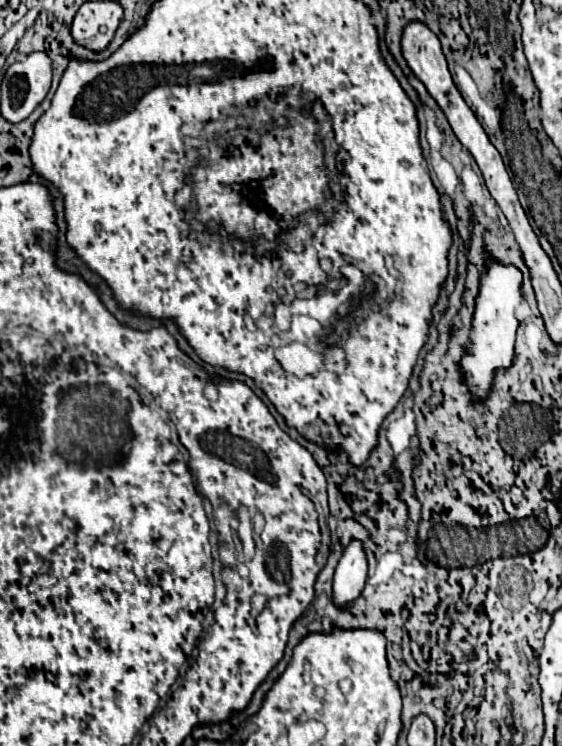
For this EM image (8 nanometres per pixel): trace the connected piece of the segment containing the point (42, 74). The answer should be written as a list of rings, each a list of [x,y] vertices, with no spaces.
[[[31,52],[27,56],[23,56],[21,60],[13,62],[3,76],[1,114],[9,122],[25,120],[43,102],[49,88],[51,88],[51,58],[47,56],[47,52]]]

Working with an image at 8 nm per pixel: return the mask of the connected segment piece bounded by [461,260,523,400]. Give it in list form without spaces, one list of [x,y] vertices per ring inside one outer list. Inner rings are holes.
[[[497,260],[489,264],[487,274],[481,278],[481,290],[475,304],[473,316],[473,334],[467,346],[467,354],[461,360],[463,372],[467,372],[467,382],[475,392],[477,400],[485,400],[491,388],[493,372],[499,366],[511,366],[513,362],[513,346],[515,346],[515,332],[517,332],[517,318],[515,308],[523,302],[521,298],[521,272],[515,266],[503,266]]]

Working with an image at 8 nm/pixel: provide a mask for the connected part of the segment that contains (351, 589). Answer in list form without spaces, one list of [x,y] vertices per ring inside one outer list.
[[[351,540],[335,570],[333,600],[335,604],[349,604],[359,596],[367,582],[367,556],[361,540]]]

